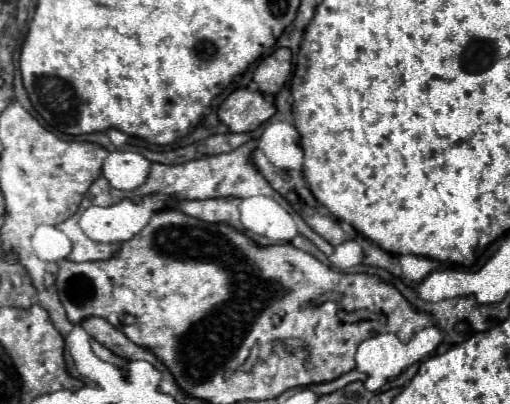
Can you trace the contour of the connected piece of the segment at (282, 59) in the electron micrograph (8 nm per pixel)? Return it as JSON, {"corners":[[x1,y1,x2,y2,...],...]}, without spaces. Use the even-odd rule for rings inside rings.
{"corners":[[277,48,273,54,265,56,257,64,253,80,257,82,261,92,277,94,285,86,289,76,291,76,291,50]]}

